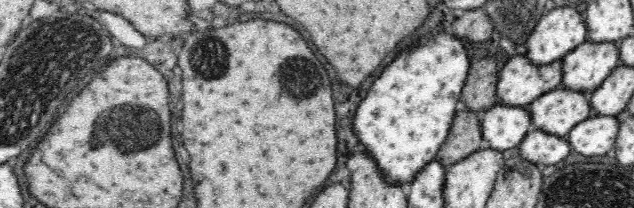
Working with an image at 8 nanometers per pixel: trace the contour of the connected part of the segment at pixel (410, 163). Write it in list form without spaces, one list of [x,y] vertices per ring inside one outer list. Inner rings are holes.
[[[441,31],[433,37],[423,37],[413,49],[401,51],[401,55],[385,67],[377,83],[373,83],[371,91],[357,107],[353,131],[357,133],[367,153],[375,159],[379,171],[388,183],[409,186],[415,181],[417,173],[436,157],[437,151],[447,139],[454,115],[460,108],[459,101],[470,65],[470,58],[463,47],[463,42],[451,33]]]

